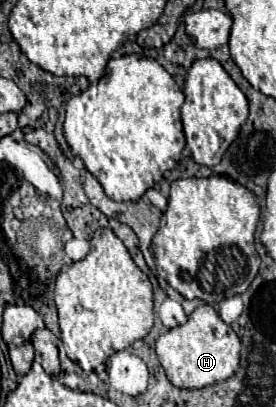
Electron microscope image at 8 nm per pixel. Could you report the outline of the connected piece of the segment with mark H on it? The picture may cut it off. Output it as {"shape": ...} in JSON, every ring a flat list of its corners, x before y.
{"shape":[[204,303,196,307,192,315,188,315,184,325,170,329,156,339,156,355,174,387,202,389,236,373,240,361,240,339,232,327,220,319,214,307]]}

